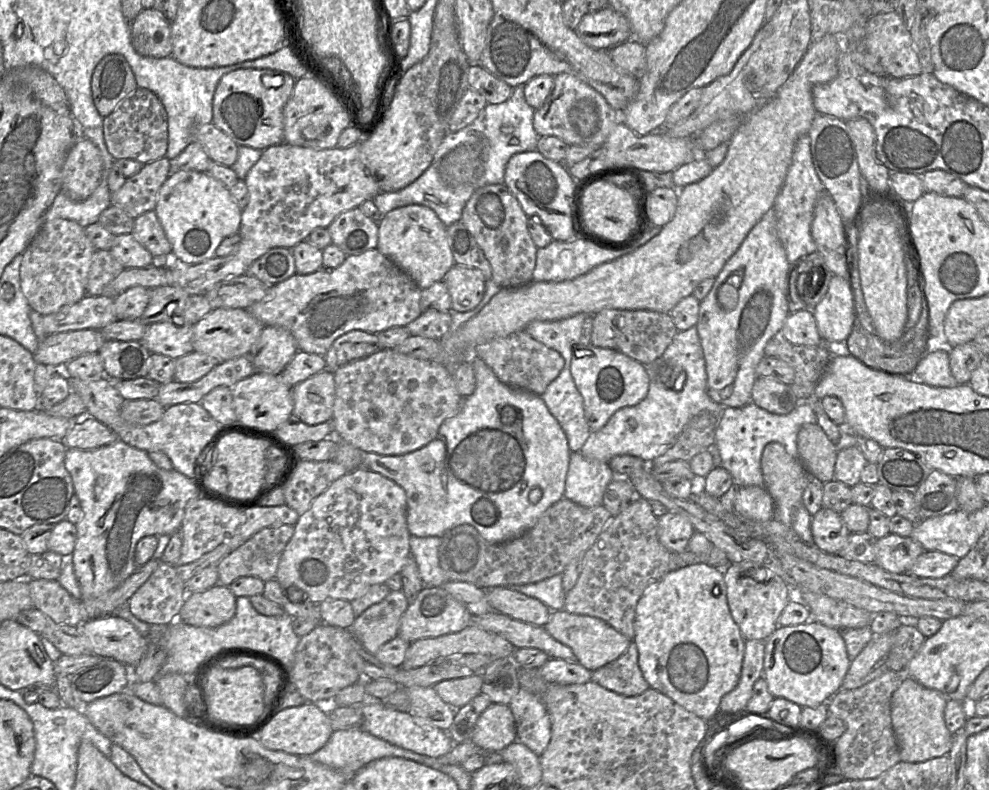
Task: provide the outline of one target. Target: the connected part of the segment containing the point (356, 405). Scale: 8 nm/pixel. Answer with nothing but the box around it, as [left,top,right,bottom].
[333,349,464,455]

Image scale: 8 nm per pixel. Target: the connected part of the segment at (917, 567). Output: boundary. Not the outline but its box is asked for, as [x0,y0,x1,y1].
[909,551,959,578]

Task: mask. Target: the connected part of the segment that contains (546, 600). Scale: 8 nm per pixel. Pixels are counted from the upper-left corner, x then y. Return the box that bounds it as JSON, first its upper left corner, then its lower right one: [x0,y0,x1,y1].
[502,574,566,611]

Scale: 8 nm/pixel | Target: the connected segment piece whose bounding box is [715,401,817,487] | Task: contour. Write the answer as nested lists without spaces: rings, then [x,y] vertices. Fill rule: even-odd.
[[[810,401],[800,402],[787,415],[770,413],[753,402],[741,408],[726,407],[716,426],[715,447],[719,451],[720,466],[732,476],[735,487],[763,487],[761,457],[765,446],[777,442],[784,446],[789,455],[799,458],[797,437],[802,426],[816,424],[817,417]]]

